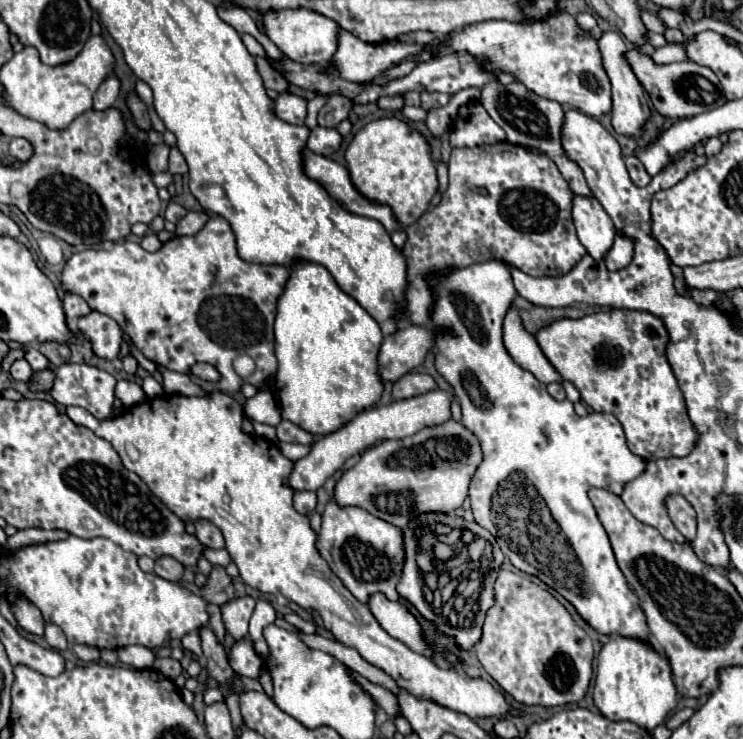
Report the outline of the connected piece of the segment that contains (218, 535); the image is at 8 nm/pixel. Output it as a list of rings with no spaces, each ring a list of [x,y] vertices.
[[[206,520],[196,522],[196,538],[206,548],[224,548],[224,536],[222,536],[222,532],[214,524],[210,524]]]

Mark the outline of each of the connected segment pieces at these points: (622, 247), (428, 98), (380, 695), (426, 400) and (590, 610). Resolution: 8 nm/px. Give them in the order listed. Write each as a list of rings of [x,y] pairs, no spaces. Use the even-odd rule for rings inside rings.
[[[618,234],[618,236],[614,238],[612,248],[610,248],[608,254],[606,254],[606,266],[608,266],[608,270],[620,270],[620,268],[626,268],[626,266],[630,264],[632,256],[634,256],[632,240]]]
[[[423,92],[421,94],[421,107],[426,111],[429,111],[433,108],[446,105],[451,98],[451,95],[441,93],[430,93]]]
[[[348,670],[348,672],[350,672],[350,676],[352,676],[352,680],[354,680],[356,684],[360,684],[362,690],[364,690],[388,716],[400,714],[400,708],[396,708],[396,698],[394,698],[394,694],[392,694],[390,690],[386,690],[386,688],[382,688],[382,686],[378,686],[378,684],[372,684],[370,680],[366,680],[364,676],[360,676],[360,674],[354,672],[354,670]]]
[[[432,390],[414,398],[398,400],[388,406],[374,406],[364,412],[360,412],[354,420],[350,420],[346,426],[340,430],[316,440],[312,444],[312,452],[304,456],[304,460],[298,460],[294,464],[292,476],[288,484],[292,484],[294,490],[318,490],[328,476],[332,476],[350,456],[360,454],[362,450],[370,448],[376,442],[388,440],[388,438],[406,438],[416,434],[420,428],[428,424],[442,424],[444,420],[450,418],[450,400],[452,394],[444,390]]]
[[[486,260],[486,262],[480,262],[480,264],[466,266],[466,268],[450,268],[448,272],[432,272],[432,274],[426,276],[426,280],[428,280],[428,288],[430,288],[432,296],[434,296],[434,306],[432,306],[432,312],[430,312],[432,330],[434,330],[434,350],[436,350],[434,366],[444,376],[444,380],[452,386],[454,396],[458,398],[458,402],[462,406],[462,424],[468,430],[476,432],[476,436],[480,436],[480,444],[484,448],[484,460],[482,460],[480,468],[476,470],[476,474],[472,478],[472,484],[470,484],[470,504],[472,504],[472,512],[474,512],[474,520],[496,538],[498,546],[510,558],[514,568],[518,568],[518,570],[522,570],[526,574],[538,576],[544,584],[554,588],[558,594],[562,594],[568,602],[572,602],[576,606],[578,614],[588,624],[592,624],[594,630],[598,630],[602,634],[620,634],[620,636],[632,636],[632,638],[638,638],[638,640],[648,640],[648,624],[646,624],[644,610],[640,608],[640,602],[638,602],[636,594],[632,592],[632,588],[628,586],[624,574],[620,572],[620,568],[616,564],[616,558],[614,558],[614,552],[612,552],[612,546],[610,546],[610,540],[608,540],[608,534],[606,534],[604,526],[600,524],[600,520],[596,516],[596,510],[594,510],[594,506],[592,506],[592,502],[588,498],[590,488],[604,488],[604,490],[608,490],[612,494],[620,494],[624,484],[632,482],[644,470],[646,460],[634,456],[628,450],[622,426],[620,426],[620,422],[612,414],[590,412],[588,416],[578,416],[574,412],[574,406],[572,406],[570,400],[562,400],[562,402],[554,400],[548,394],[546,384],[540,384],[528,370],[520,368],[512,360],[512,356],[506,352],[506,348],[502,344],[502,320],[504,320],[506,310],[516,300],[516,288],[512,284],[510,272],[506,270],[506,266],[502,262]]]

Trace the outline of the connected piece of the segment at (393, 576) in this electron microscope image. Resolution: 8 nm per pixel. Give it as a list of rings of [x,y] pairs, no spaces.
[[[330,498],[322,514],[318,548],[334,574],[360,602],[366,604],[372,592],[384,592],[390,600],[400,600],[396,590],[404,568],[404,532],[400,528],[372,516],[364,508],[340,506]]]

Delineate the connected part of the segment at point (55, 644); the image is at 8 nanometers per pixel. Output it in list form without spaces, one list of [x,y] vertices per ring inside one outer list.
[[[44,624],[44,638],[56,650],[66,650],[68,648],[64,632],[58,626],[54,626],[54,624]]]

